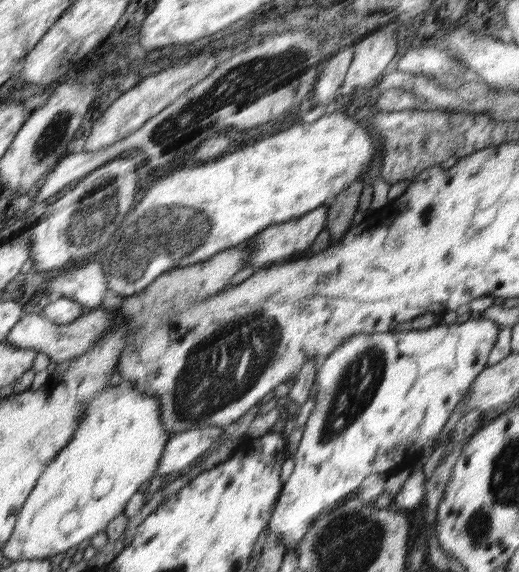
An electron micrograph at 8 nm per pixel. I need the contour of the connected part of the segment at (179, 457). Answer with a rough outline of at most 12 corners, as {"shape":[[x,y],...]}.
{"shape":[[205,426],[172,434],[154,477],[179,472],[222,432]]}

